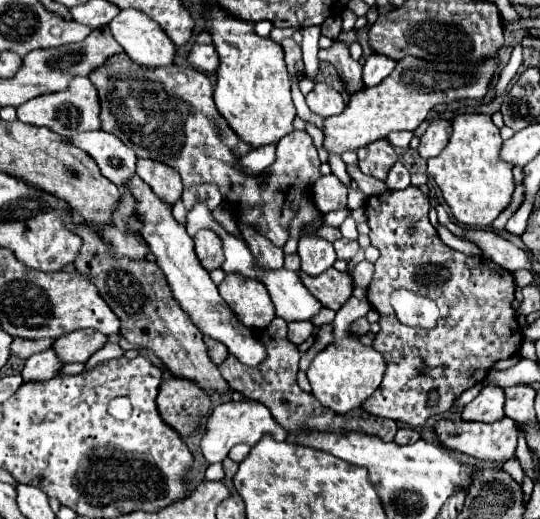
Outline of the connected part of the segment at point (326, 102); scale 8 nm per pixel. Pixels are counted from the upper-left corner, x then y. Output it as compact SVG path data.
M315 83L313 91L305 97L307 105L313 113L321 115L321 117L331 117L331 115L339 115L345 109L345 101L343 95L339 91L335 91L331 85L327 83Z

